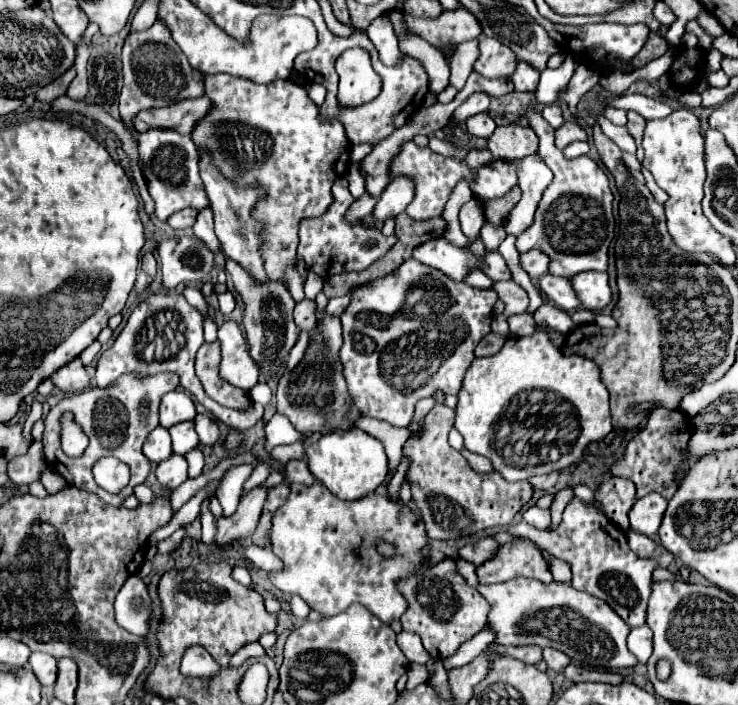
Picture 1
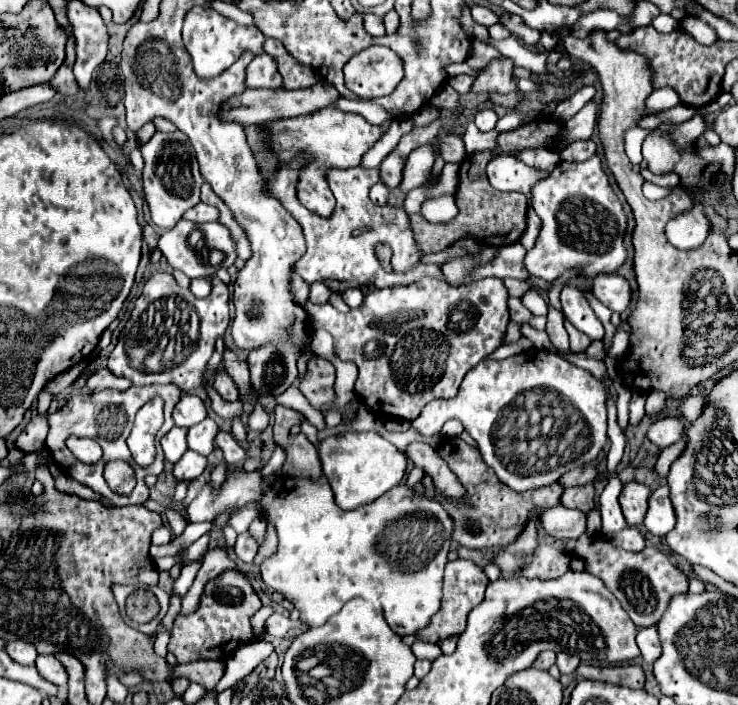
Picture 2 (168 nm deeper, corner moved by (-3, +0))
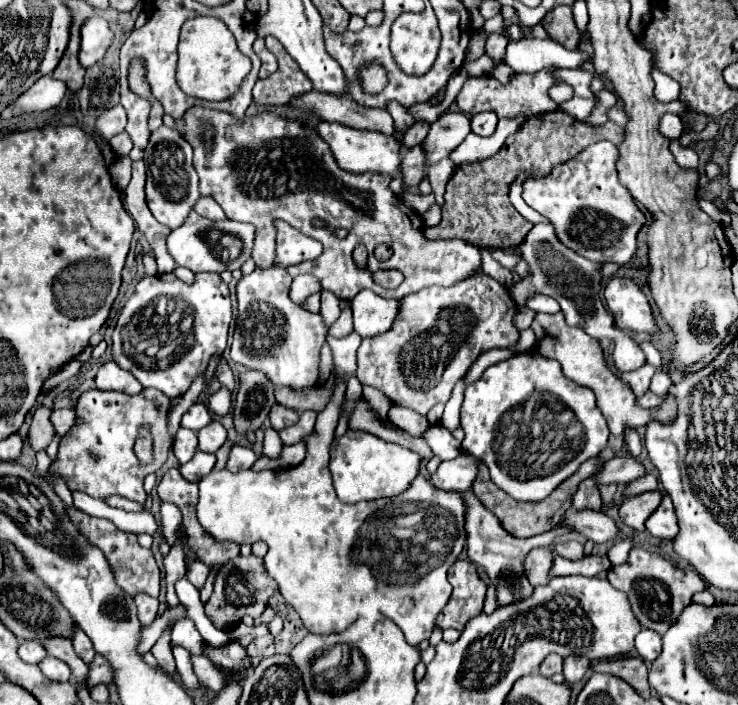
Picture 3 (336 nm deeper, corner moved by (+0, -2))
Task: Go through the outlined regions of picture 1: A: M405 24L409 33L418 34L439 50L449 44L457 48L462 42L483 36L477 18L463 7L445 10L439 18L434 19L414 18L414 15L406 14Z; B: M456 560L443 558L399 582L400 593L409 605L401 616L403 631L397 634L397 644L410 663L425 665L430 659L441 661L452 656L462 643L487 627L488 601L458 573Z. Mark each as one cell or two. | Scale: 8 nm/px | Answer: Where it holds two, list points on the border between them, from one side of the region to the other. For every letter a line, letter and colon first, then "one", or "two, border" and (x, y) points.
A: one
B: two, border (403, 631), (415, 633), (420, 638), (421, 645), (431, 658)

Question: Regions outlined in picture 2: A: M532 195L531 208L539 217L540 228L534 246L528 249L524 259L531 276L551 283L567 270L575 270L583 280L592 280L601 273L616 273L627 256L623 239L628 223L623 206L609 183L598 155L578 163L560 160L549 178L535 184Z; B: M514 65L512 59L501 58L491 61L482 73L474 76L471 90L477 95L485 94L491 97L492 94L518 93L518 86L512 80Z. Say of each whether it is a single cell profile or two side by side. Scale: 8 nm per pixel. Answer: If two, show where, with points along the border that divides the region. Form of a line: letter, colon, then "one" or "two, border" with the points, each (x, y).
A: one
B: one

